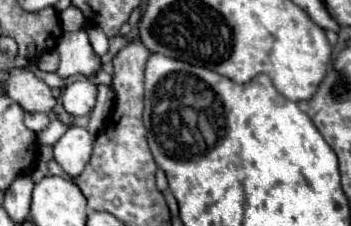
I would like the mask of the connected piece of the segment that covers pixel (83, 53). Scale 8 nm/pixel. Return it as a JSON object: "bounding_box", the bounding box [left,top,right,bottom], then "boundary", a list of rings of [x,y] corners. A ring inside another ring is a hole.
{"bounding_box":[56,29,102,77],"boundary":[[[84,29],[76,33],[64,33],[62,39],[58,41],[56,51],[60,53],[60,67],[58,67],[60,77],[72,77],[72,75],[92,77],[102,67],[100,57],[94,53]]]}

